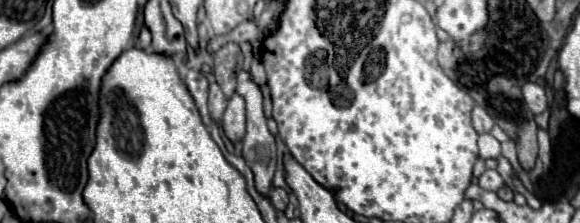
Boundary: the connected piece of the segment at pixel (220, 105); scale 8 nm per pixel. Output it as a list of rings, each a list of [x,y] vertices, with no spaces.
[[[210,83],[210,89],[208,91],[210,91],[208,109],[210,109],[212,119],[218,123],[220,117],[222,117],[222,113],[224,113],[224,109],[226,109],[226,97],[224,97],[224,93],[220,91],[220,87],[216,83]]]

